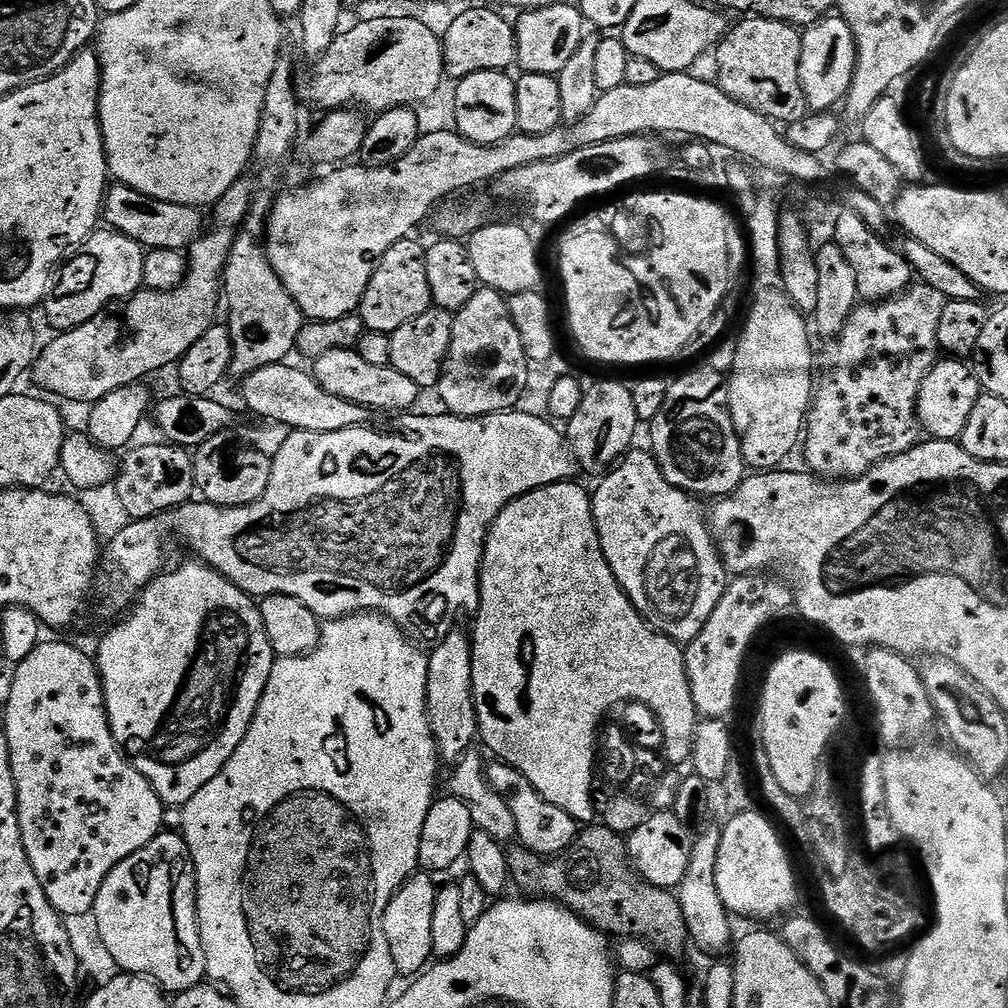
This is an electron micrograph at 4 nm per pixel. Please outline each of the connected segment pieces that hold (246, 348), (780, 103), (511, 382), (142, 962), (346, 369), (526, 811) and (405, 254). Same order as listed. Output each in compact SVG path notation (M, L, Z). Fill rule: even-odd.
M260 191L255 193L252 211L245 218L242 230L236 233L236 241L228 255L228 264L224 268L222 292L226 297L226 308L227 304L229 308L226 327L229 334L232 335L231 375L237 376L237 378L246 377L254 370L262 370L262 366L285 363L289 359L288 355L293 355L296 352L298 334L306 323L306 318L300 312L300 307L294 302L294 298L290 298L286 286L282 286L282 282L278 278L278 274L274 274L268 261L265 245L262 243L262 237L266 232L266 221L272 212L273 203L273 193Z
M761 16L744 18L741 24L733 23L723 40L716 45L715 83L730 98L758 110L758 114L780 126L798 122L810 109L806 94L802 94L800 59L802 58L802 32L799 27L767 20Z
M483 286L477 287L474 298L470 298L470 302L466 302L466 306L462 306L460 311L454 316L454 338L450 338L450 350L448 357L444 363L442 370L442 378L438 385L438 393L440 392L440 400L445 404L447 411L454 416L485 416L486 414L494 414L495 412L507 412L515 409L516 404L524 396L524 391L528 388L528 368L530 369L530 361L528 355L524 353L522 346L522 338L518 334L518 326L514 326L512 315L508 309L508 301L505 293L496 292L493 288L486 288Z
M169 830L130 854L102 882L95 914L99 933L119 971L147 976L175 994L205 979L200 926L196 923L196 867L183 835Z
M351 348L346 350L330 350L330 354L322 354L310 368L313 376L326 390L326 394L336 394L338 398L346 398L346 402L357 404L376 412L407 413L416 404L416 399L422 396L422 390L406 374L398 374L391 364L373 366ZM408 408L408 409L407 409ZM376 411L376 412L375 412Z
M492 762L487 765L488 785L502 796L510 806L510 814L514 814L516 840L525 848L529 848L535 856L556 858L572 847L578 835L578 825L566 810L558 810L550 802L546 802L530 786L530 782L518 770L503 762Z
M416 238L394 242L394 246L390 246L390 250L386 250L383 258L376 262L376 269L360 303L358 315L365 329L390 334L398 330L398 326L406 326L406 322L418 318L418 314L426 314L430 307L433 307L433 302L430 282L426 278L425 245L420 245Z

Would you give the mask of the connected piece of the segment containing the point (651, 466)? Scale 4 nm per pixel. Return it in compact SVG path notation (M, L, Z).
M651 451L627 453L599 481L596 492L591 493L592 513L606 562L614 570L614 578L630 598L630 602L664 636L669 636L681 646L686 646L706 626L706 618L714 614L714 606L722 598L729 573L724 570L720 550L712 539L712 530L708 526L705 509L700 509L701 501L697 497L674 487L662 474L655 456Z

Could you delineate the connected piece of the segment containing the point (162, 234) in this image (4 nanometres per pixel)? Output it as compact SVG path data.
M113 183L111 187L109 187L107 196L104 198L102 220L109 229L134 238L134 242L141 244L145 250L165 248L166 250L179 252L191 248L193 242L200 239L206 228L206 216L204 215L205 213L199 208L178 206L170 202L158 202L146 194L138 194L138 190L130 190L125 184Z

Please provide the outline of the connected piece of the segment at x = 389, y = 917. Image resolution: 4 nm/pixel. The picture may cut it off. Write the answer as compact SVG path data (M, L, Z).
M413 874L408 881L393 894L390 906L384 915L386 942L390 942L390 958L394 958L397 973L419 974L429 967L433 959L430 942L430 922L434 918L434 898L438 891L433 877L428 874Z

